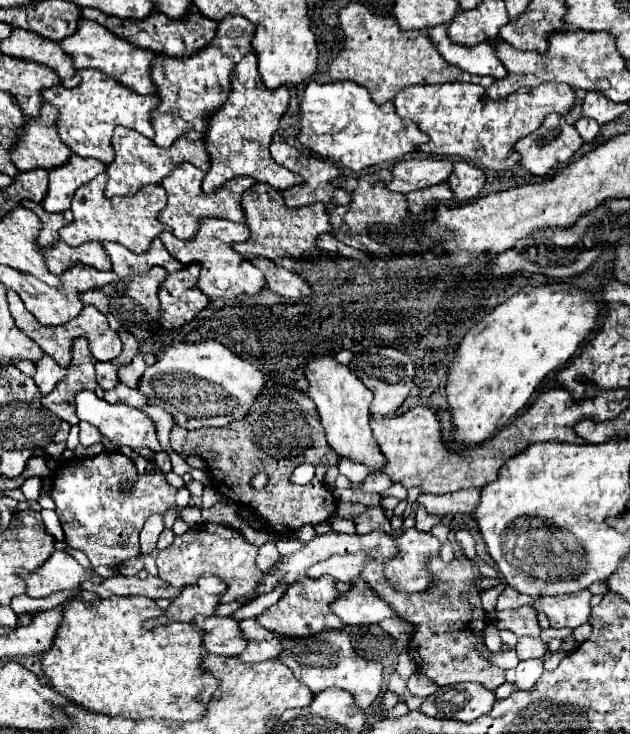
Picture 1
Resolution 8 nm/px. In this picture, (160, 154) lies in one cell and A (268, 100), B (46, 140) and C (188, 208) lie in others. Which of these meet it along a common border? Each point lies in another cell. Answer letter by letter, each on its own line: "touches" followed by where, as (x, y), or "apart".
A: touches (206, 152)
B: apart
C: touches (180, 164)

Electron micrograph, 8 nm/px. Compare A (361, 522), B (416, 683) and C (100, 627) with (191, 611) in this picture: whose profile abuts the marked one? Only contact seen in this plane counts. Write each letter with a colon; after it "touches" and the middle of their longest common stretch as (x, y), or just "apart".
A: apart
B: apart
C: touches (181, 621)

